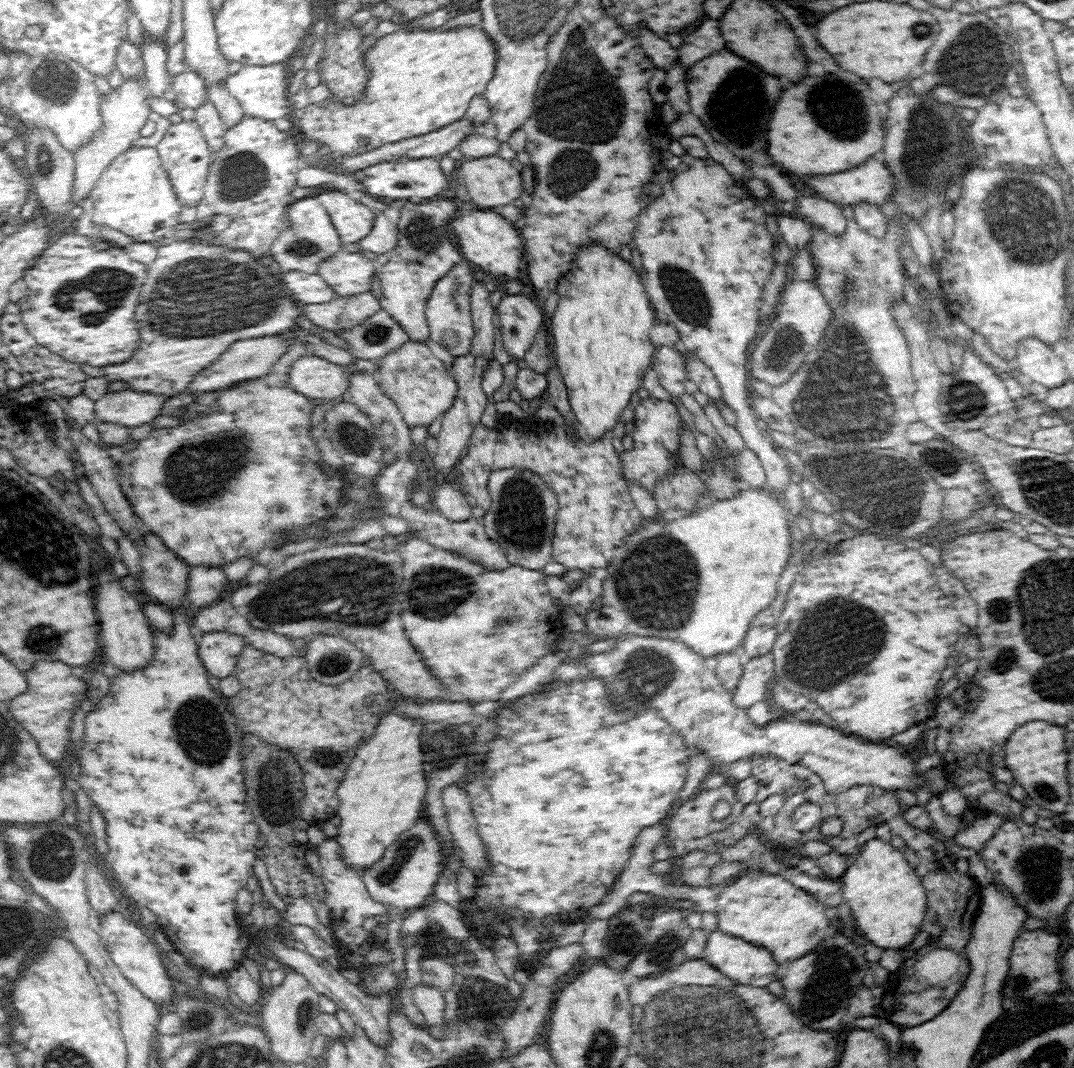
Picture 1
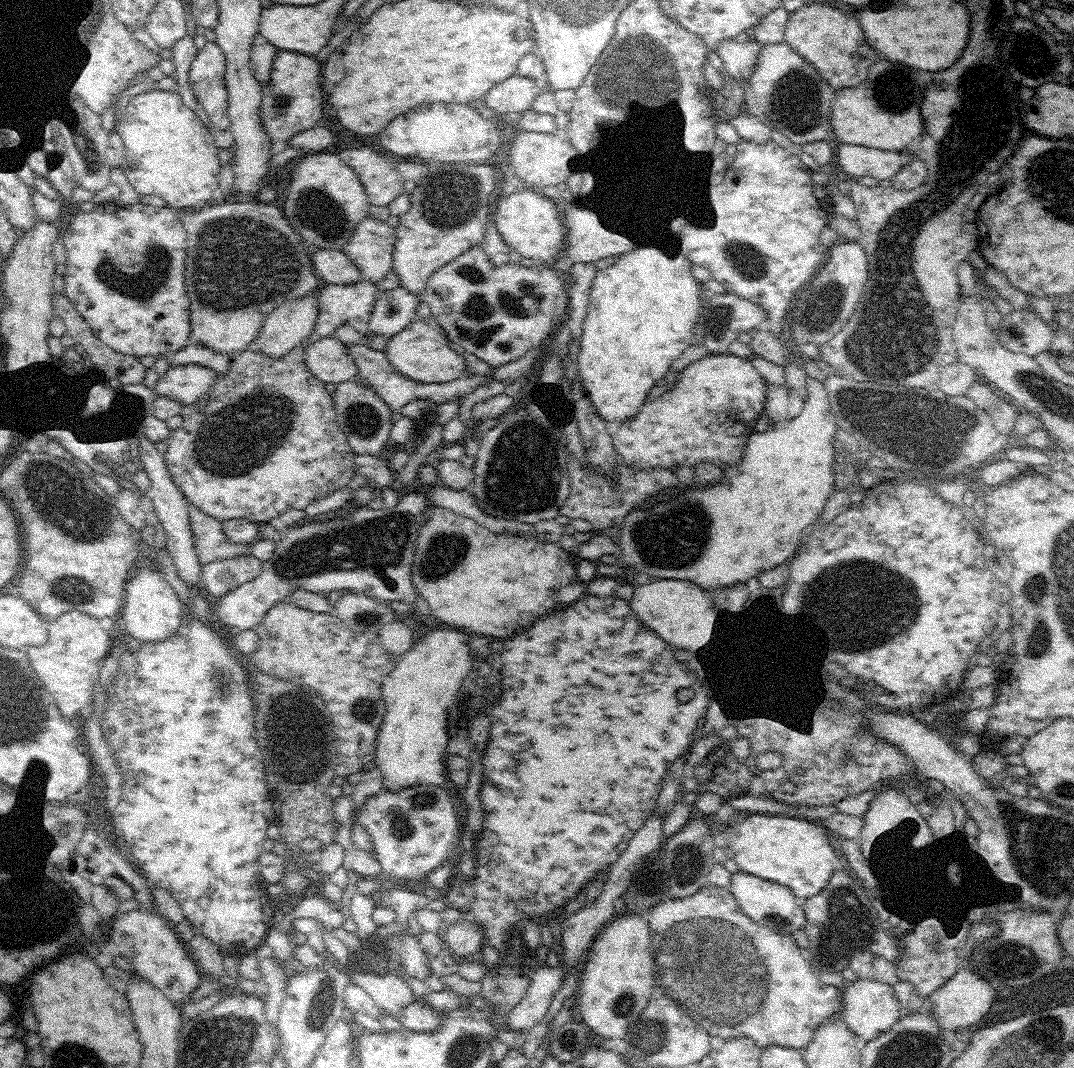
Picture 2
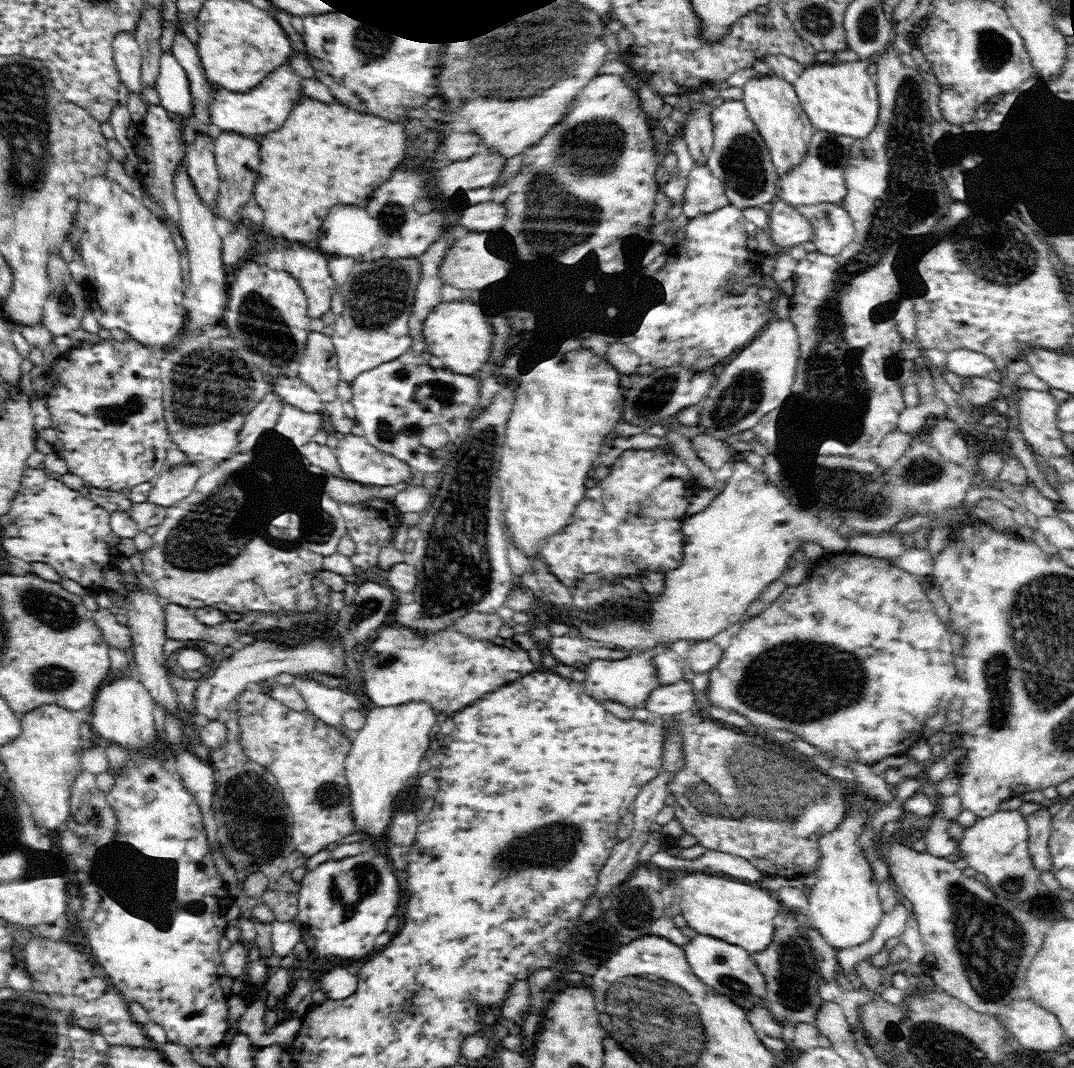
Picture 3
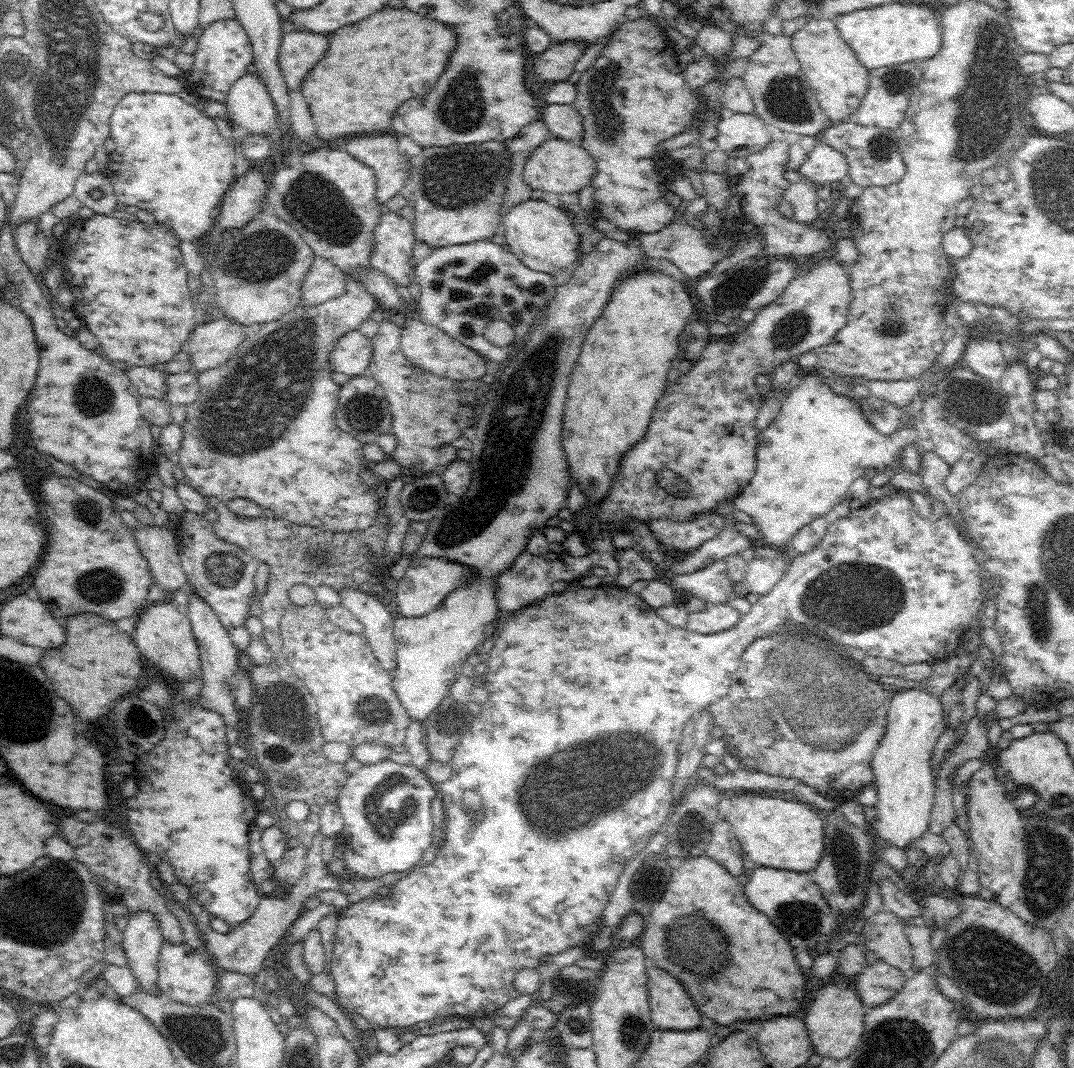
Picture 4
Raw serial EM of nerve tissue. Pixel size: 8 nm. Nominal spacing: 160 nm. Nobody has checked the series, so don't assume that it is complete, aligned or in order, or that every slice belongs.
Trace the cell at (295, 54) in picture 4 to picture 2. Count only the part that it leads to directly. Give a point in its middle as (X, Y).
(293, 101)

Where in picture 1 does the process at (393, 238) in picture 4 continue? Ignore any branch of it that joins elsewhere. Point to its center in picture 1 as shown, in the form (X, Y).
(348, 273)

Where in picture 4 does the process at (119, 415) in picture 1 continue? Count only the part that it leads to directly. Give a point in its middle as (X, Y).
(213, 345)

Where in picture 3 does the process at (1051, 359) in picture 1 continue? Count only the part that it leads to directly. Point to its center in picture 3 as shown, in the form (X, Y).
(1066, 372)

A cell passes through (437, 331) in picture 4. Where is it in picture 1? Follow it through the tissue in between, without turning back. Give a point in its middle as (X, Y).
(417, 381)

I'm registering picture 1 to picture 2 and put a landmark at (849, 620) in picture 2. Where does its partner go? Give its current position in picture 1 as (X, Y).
(826, 650)

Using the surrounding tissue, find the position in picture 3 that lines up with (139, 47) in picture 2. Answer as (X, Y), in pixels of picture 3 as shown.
(89, 124)

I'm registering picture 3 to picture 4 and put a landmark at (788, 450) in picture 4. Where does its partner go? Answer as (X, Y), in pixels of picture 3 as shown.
(720, 536)

